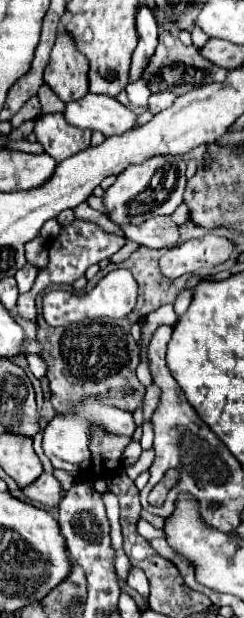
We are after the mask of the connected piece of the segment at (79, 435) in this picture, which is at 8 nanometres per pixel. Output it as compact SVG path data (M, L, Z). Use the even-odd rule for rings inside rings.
M86 398L82 404L76 406L76 412L72 414L58 414L46 428L44 428L44 438L42 438L42 448L44 454L50 458L54 468L66 470L66 472L74 472L74 474L84 474L86 468L90 468L90 436L88 436L88 426L90 424L100 424L102 428L106 428L106 420L110 420L110 432L112 434L126 434L132 436L136 430L134 418L130 412L122 412L118 408L112 406L104 406L102 402L98 402L96 398Z

